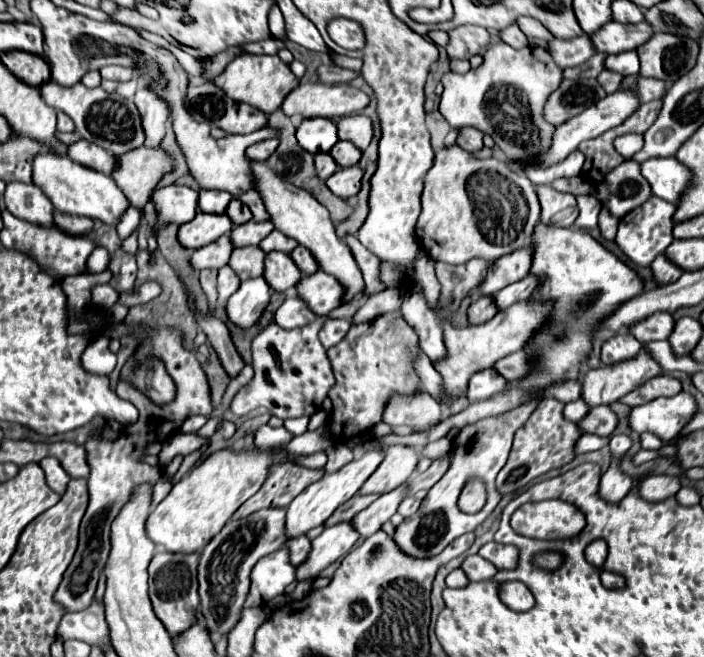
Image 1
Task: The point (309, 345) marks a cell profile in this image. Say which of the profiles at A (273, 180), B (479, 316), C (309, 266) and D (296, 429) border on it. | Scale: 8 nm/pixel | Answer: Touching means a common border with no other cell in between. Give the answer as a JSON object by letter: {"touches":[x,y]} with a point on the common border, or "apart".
{"A":{"touches":[354,296]},"B":"apart","C":"apart","D":{"touches":[297,417]}}

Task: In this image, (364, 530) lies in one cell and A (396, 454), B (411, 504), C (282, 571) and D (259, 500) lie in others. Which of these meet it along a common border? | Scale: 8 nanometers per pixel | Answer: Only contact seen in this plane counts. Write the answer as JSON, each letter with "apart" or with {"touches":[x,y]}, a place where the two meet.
{"A":{"touches":[394,488]},"B":{"touches":[400,502]},"C":"apart","D":"apart"}

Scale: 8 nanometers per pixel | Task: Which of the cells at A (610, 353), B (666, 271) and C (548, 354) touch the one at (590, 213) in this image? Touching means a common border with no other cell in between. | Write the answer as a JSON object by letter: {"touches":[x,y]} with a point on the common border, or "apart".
{"A":"apart","B":"apart","C":{"touches":[581,228]}}

